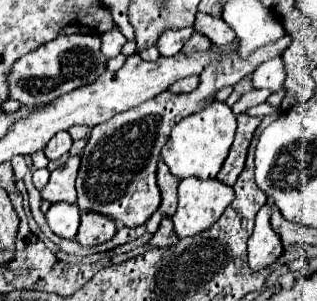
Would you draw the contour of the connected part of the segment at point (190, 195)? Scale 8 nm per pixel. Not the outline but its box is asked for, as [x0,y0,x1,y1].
[172,179,232,239]

